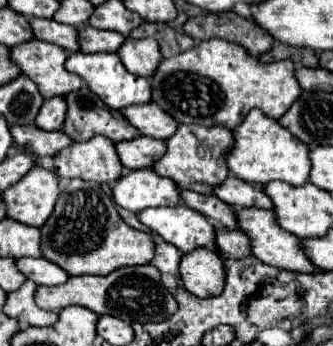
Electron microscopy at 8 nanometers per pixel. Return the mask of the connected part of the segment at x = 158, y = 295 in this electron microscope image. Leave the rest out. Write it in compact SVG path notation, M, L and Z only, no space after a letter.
M144 264L144 266L126 266L120 270L114 270L112 274L104 278L92 278L92 276L80 276L70 278L66 284L60 286L38 286L36 290L36 304L44 310L60 312L66 306L78 304L84 308L90 308L92 312L104 316L116 316L124 322L162 322L176 314L178 302L174 294L162 286L162 274L156 266Z

